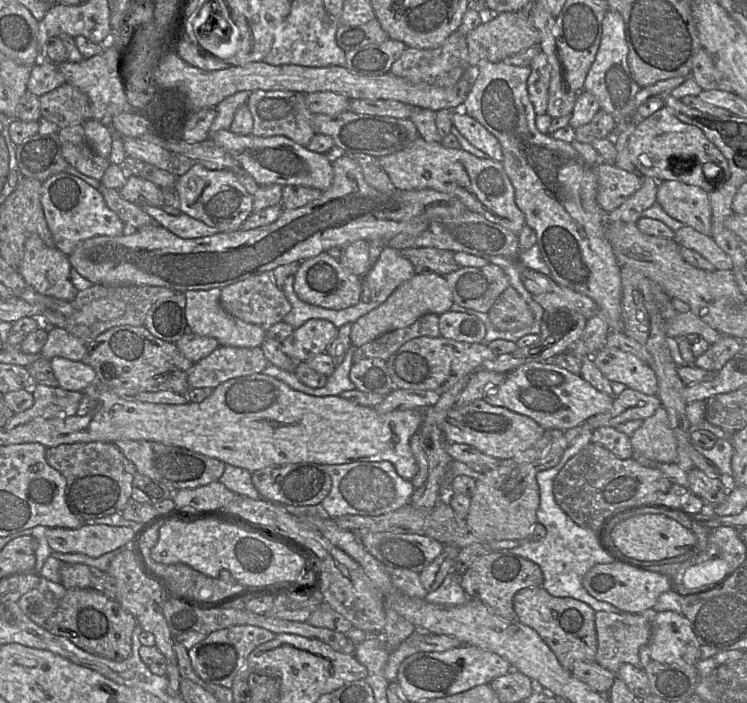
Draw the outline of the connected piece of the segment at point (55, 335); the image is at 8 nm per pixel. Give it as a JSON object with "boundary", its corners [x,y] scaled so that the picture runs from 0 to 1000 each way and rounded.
{"boundary":[[[66,465],[62,488],[55,506],[67,512],[79,506],[96,514],[112,514],[116,489],[95,475],[90,468]]]}

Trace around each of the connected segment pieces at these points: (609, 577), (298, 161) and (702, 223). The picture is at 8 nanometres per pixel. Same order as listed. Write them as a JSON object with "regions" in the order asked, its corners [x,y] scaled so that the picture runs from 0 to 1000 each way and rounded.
{"regions":[[[[834,798],[795,804],[780,821],[780,835],[797,852],[813,856],[833,871],[859,872],[874,865],[882,848],[896,841],[892,818]]],[[[299,183],[282,191],[280,196],[290,208],[309,219],[348,265],[406,263],[434,273],[446,257],[446,236],[436,219],[416,215],[383,193],[348,195],[337,191],[324,193],[312,189],[308,183]]],[[[906,257],[884,259],[878,290],[898,310],[953,337],[950,286],[948,275],[938,267]]]]}

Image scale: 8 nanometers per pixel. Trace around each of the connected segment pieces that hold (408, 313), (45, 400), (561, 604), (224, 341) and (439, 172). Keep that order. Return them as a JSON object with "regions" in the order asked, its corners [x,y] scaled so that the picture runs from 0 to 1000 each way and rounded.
{"regions":[[[[557,388],[549,398],[533,407],[510,434],[473,459],[471,492],[481,495],[519,472],[546,465],[569,447],[590,448],[604,440],[606,430],[606,418],[596,393],[584,388]]],[[[46,545],[40,555],[46,565],[44,578],[31,586],[20,587],[4,610],[12,612],[48,596],[102,590],[111,566],[110,556],[87,555],[80,549],[68,550]]],[[[727,835],[695,839],[687,849],[687,865],[692,881],[714,893],[736,920],[748,943],[764,954],[770,940],[797,940],[799,905],[797,869],[783,856],[767,849],[743,849]]],[[[295,410],[254,413],[246,417],[249,420],[249,454],[254,472],[268,478],[285,479],[292,484],[296,492],[323,495],[349,494],[356,481],[356,469],[307,447],[295,431]]],[[[562,193],[545,211],[506,226],[530,269],[545,272],[580,269],[602,276],[613,282],[627,299],[644,304],[655,314],[692,334],[704,320],[703,306],[691,292],[689,270],[671,230],[656,225],[643,226],[618,212],[600,212],[589,203],[572,202]]]]}

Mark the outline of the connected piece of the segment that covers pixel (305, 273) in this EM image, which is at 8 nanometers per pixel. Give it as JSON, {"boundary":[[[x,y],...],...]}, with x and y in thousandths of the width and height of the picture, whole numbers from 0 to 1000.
{"boundary":[[[438,357],[406,370],[395,390],[394,414],[404,428],[431,438],[458,441],[477,434],[485,418],[485,395],[461,381]]]}

